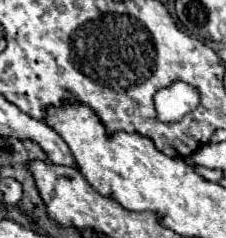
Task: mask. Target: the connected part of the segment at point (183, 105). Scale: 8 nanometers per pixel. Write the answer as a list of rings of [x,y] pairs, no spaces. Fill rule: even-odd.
[[[174,81],[164,89],[158,89],[154,95],[154,109],[156,109],[156,119],[162,123],[174,123],[180,121],[184,115],[194,111],[200,103],[200,93],[184,83],[184,81]]]

